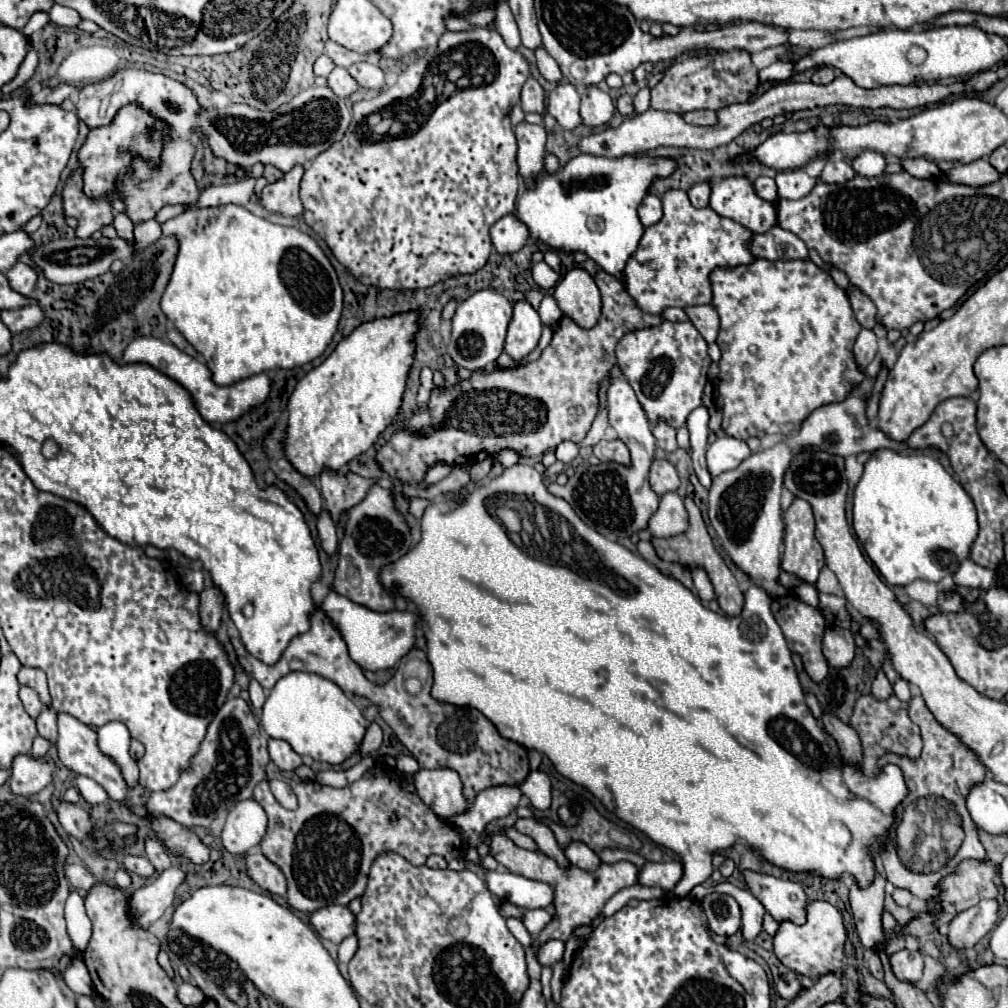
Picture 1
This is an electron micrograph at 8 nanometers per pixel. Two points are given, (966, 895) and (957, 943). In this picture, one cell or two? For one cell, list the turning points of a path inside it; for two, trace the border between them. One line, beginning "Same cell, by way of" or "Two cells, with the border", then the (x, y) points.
Two cells, with the border (940, 913), (962, 912), (966, 909), (969, 909), (970, 907), (974, 907), (974, 905), (977, 905), (982, 899), (999, 899)

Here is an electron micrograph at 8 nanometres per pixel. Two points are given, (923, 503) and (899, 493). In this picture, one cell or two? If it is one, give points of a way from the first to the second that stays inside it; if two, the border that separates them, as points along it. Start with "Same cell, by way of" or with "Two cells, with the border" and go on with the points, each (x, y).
Same cell, by way of (911, 503)

